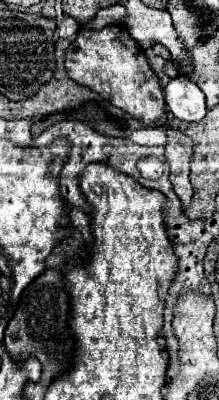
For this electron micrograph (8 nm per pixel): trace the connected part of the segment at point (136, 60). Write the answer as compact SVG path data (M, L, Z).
M106 26L102 30L80 30L76 40L66 50L68 76L106 98L116 108L128 112L144 126L164 124L166 102L156 74L150 70L140 44L124 26Z

